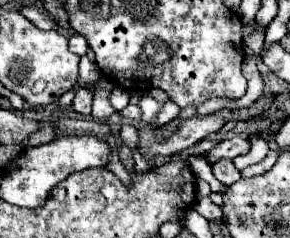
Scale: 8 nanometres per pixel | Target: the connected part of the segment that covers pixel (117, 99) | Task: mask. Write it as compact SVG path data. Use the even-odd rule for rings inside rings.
M120 87L115 88L110 96L110 104L115 111L121 111L129 104L130 94Z

